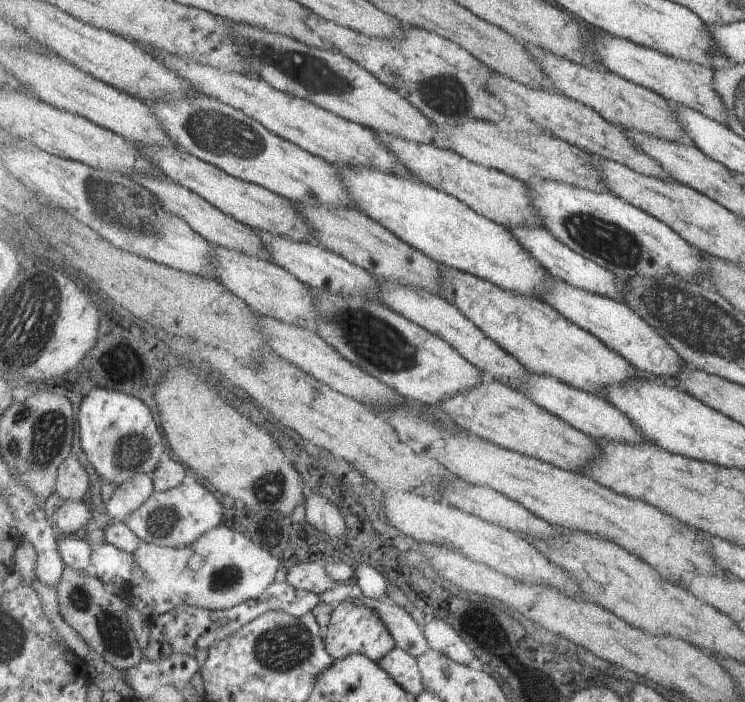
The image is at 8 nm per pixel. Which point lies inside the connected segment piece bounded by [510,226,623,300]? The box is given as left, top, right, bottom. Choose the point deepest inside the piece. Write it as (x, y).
(561, 261)

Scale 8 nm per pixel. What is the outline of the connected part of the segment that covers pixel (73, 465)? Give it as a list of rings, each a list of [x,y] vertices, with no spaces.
[[[75,455],[62,465],[58,473],[57,496],[64,501],[81,501],[89,490],[89,474]]]

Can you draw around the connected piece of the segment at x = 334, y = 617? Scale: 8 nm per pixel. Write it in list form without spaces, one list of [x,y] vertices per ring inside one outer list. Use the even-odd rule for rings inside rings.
[[[363,597],[343,600],[334,604],[331,612],[331,624],[324,638],[325,649],[336,661],[347,659],[355,653],[365,654],[371,661],[381,660],[396,648],[396,641],[376,611],[364,604]]]

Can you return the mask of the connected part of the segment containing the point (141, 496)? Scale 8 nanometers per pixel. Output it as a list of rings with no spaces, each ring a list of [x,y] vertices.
[[[141,474],[135,476],[130,482],[123,484],[121,487],[116,486],[112,497],[106,502],[107,514],[112,522],[127,523],[128,517],[140,510],[156,492],[153,475]]]

